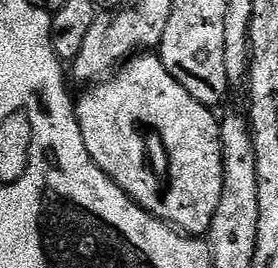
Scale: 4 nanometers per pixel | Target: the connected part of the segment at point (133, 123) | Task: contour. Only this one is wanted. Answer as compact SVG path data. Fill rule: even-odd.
M135 54L131 56L113 75L87 87L83 92L86 93L82 97L77 97L76 111L80 134L84 134L84 146L88 146L88 154L92 158L92 162L96 162L96 166L100 166L100 170L104 170L104 174L108 174L108 178L112 178L112 182L116 182L116 186L120 186L120 190L127 192L145 212L151 212L159 220L164 220L167 224L195 238L209 233L210 223L216 214L216 208L220 206L222 191L224 190L222 125L219 117L217 115L214 117L215 113L205 104L196 102L196 98L192 98L192 94L188 94L188 90L184 90L184 86L180 86L180 82L176 82L176 78L172 78L172 74L168 74L161 55L158 54Z

